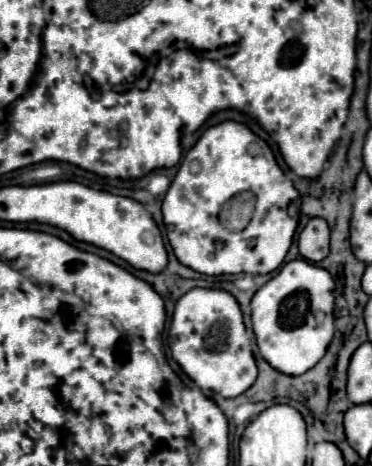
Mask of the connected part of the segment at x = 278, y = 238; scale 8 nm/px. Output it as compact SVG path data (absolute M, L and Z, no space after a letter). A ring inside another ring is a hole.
M224 121L206 129L186 153L162 201L162 215L172 251L182 265L202 275L260 275L282 265L298 227L300 199L292 181L276 165L270 147L242 123ZM240 189L256 193L256 229L228 233L218 223L220 203L240 195Z

